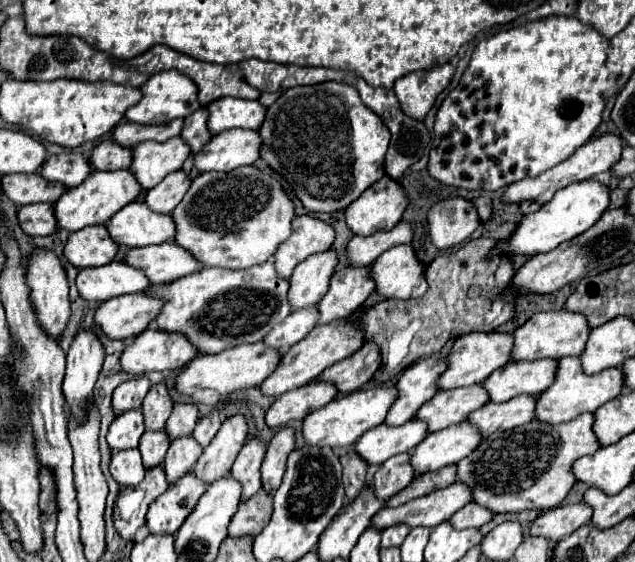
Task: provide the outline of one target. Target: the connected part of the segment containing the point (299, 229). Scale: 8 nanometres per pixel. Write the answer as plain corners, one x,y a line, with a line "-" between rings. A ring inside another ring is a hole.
309,215
295,217
291,237
283,245
279,245
279,249
273,255
277,275
289,279
297,263
301,263
313,253
327,251
333,245
333,239
335,231
331,229
331,225

